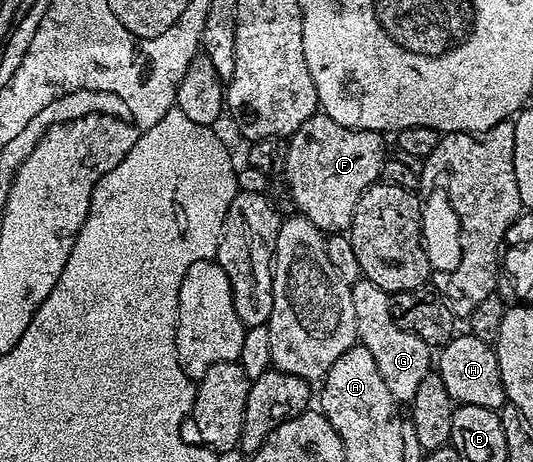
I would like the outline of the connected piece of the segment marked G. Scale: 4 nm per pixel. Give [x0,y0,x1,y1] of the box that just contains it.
[350,279,432,403]

